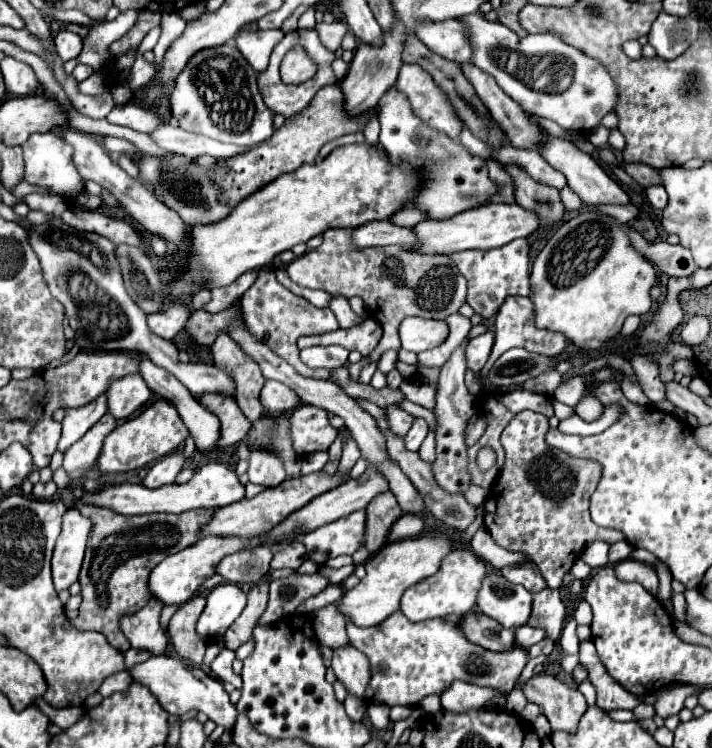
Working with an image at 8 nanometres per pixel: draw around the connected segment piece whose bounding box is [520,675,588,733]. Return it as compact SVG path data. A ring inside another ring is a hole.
M534 675L526 683L520 683L520 687L528 701L540 705L552 729L576 731L580 717L588 709L584 695L554 675Z

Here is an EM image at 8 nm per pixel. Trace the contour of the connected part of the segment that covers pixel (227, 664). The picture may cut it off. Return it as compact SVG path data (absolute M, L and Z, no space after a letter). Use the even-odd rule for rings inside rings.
M222 649L220 655L212 661L210 669L212 669L212 673L214 673L220 681L228 681L228 683L232 683L234 687L240 687L240 685L242 685L242 679L240 679L240 675L236 675L236 673L232 671L232 661L234 661L234 651Z

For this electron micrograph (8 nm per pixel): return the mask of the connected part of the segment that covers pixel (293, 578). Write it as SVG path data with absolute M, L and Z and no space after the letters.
M314 573L314 575L290 575L286 579L272 581L268 607L260 619L260 625L276 623L276 621L292 615L304 599L320 593L326 587L328 587L328 579L324 579L318 573Z

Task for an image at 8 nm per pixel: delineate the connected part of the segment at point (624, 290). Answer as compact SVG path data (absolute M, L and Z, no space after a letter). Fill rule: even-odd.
M600 211L578 213L556 229L546 247L534 259L530 299L536 305L536 327L560 331L580 351L594 353L622 329L628 315L644 315L650 311L650 289L656 285L656 281L658 275L654 265L640 251L636 251L622 223Z

